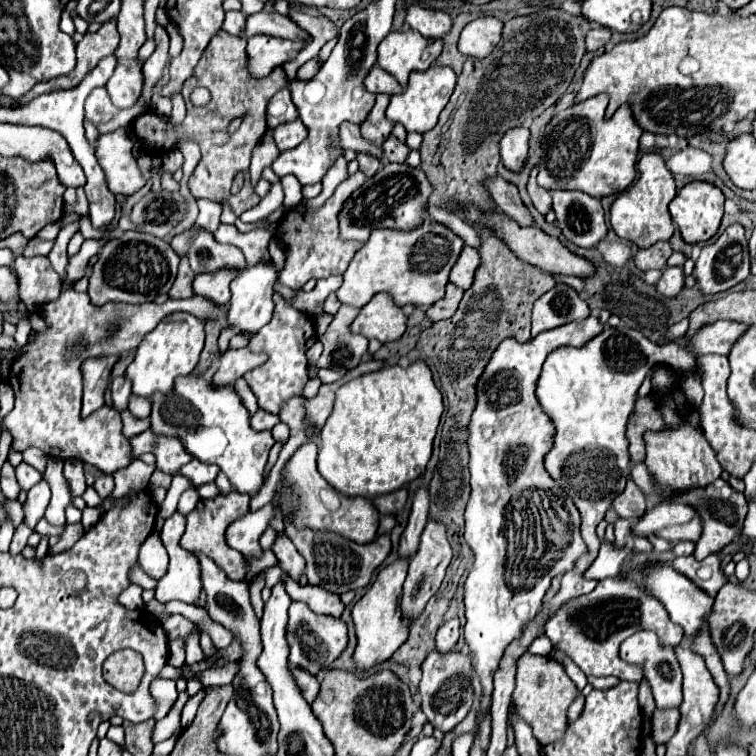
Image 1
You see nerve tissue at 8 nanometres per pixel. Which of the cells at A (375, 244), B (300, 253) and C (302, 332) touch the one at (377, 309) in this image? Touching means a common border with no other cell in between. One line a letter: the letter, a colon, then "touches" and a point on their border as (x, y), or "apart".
A: touches (385, 292)
B: apart
C: apart

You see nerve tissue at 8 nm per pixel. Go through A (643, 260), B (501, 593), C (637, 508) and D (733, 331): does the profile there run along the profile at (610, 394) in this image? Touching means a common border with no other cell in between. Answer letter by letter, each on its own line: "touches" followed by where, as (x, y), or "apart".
A: apart
B: touches (553, 441)
C: touches (619, 494)
D: touches (689, 351)

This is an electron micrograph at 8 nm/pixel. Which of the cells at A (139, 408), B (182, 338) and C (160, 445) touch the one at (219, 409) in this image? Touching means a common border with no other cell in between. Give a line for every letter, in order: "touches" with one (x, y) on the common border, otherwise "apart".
A: touches (150, 407)
B: touches (171, 387)
C: touches (175, 438)

